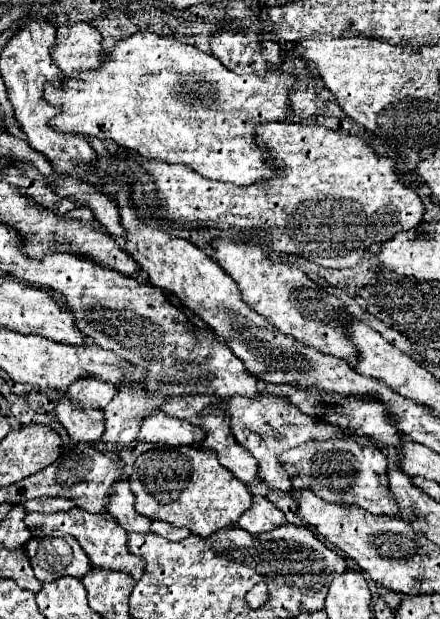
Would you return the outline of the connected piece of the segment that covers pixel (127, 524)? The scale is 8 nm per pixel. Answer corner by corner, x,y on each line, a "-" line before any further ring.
128,473
114,485
114,491
106,503
106,511
126,529
138,533
150,533
150,519
136,513
134,509
134,493
128,483

